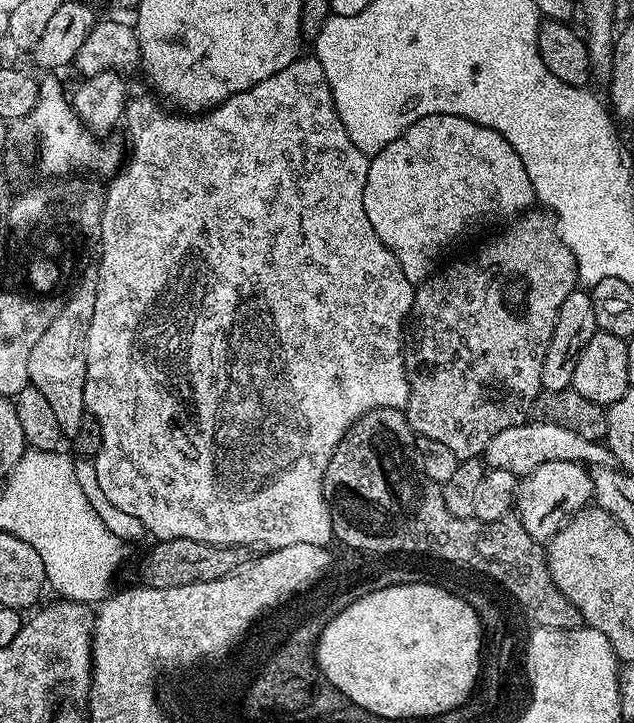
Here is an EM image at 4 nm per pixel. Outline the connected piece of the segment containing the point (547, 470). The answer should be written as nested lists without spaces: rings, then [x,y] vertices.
[[[542,462],[542,466],[519,481],[514,508],[526,534],[530,534],[530,538],[537,542],[547,542],[553,534],[553,529],[548,528],[548,524],[559,525],[565,513],[575,514],[580,509],[589,507],[593,496],[592,474],[585,465],[574,462]]]

